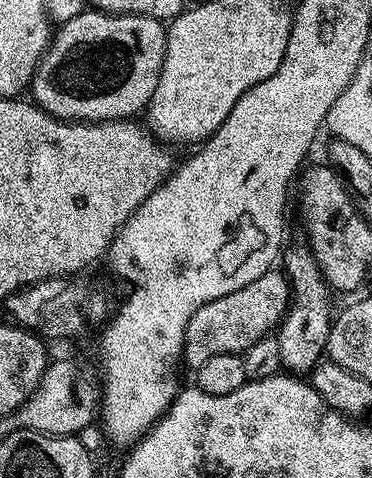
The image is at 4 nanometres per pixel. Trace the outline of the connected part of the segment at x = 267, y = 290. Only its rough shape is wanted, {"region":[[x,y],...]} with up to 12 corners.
{"region":[[280,270],[206,302],[186,326],[183,363],[247,352],[279,325]]}

